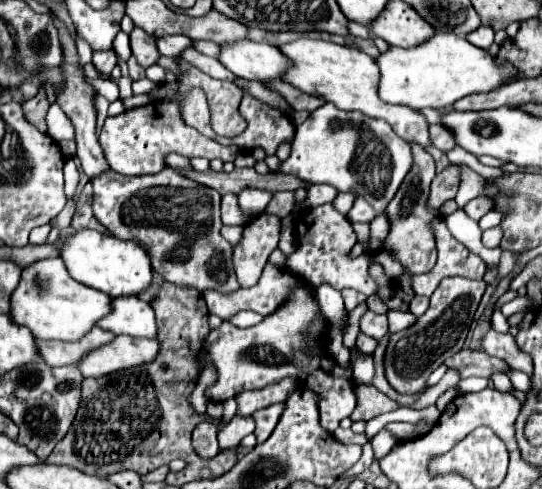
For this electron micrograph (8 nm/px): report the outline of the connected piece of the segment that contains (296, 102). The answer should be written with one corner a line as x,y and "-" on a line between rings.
267,81
267,83
263,83
265,87
269,87
271,91
277,91
287,103
289,103
289,107
293,109
293,111
301,111
301,109
305,109
305,111
315,111
317,107
321,107
325,101
321,99
321,97
313,97
313,95
307,95
307,93
303,93
303,91
299,91
299,89
295,89
295,87
291,87
291,85
287,85
287,83
283,83
283,81

